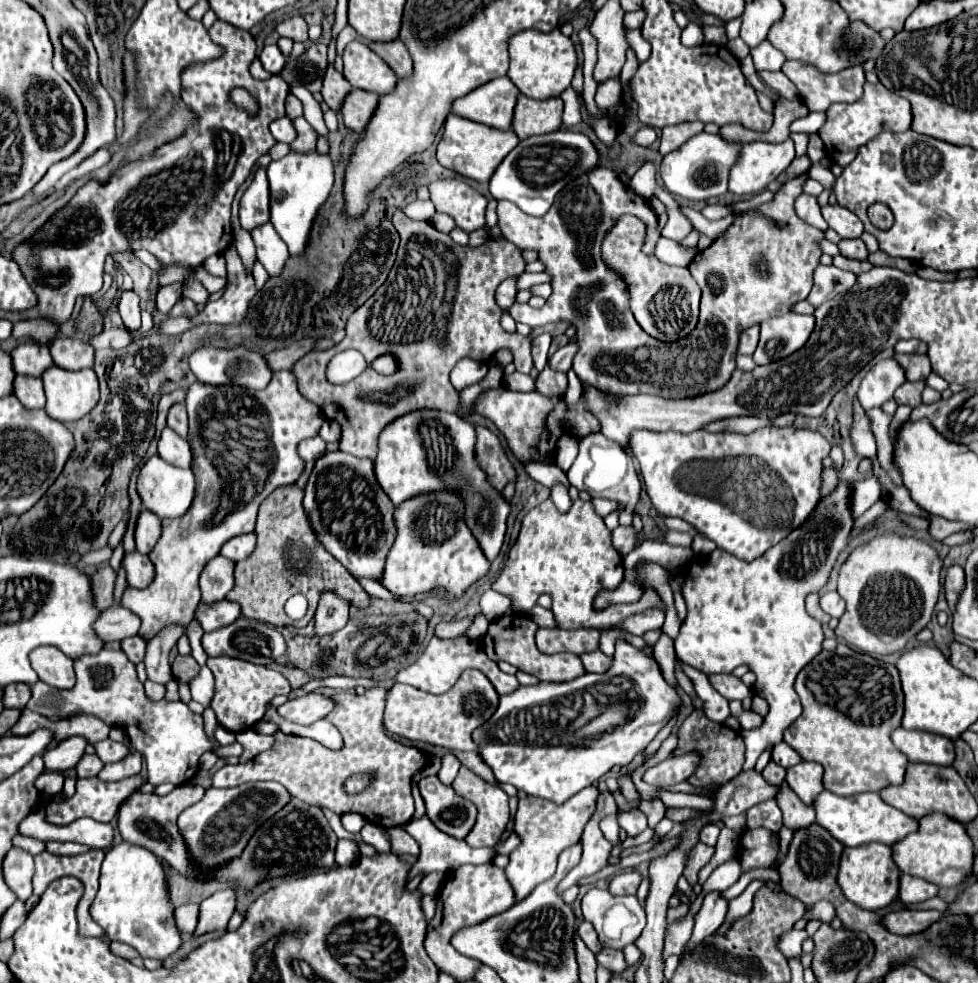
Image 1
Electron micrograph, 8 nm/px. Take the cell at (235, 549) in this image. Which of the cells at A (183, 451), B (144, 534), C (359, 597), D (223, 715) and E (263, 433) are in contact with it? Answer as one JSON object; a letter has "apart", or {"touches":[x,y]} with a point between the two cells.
{"A":"apart","B":"apart","C":{"touches":[253,551]},"D":"apart","E":{"touches":[232,538]}}

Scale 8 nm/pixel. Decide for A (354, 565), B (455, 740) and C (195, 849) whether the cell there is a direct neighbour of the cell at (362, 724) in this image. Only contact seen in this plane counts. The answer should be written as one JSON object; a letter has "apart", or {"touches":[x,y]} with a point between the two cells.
{"A":"apart","B":{"touches":[384,709]},"C":{"touches":[255,781]}}

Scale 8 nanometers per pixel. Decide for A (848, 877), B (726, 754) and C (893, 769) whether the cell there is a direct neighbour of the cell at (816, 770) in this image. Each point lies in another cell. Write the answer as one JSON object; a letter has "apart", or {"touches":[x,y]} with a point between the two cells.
{"A":"apart","B":"apart","C":{"touches":[821,766]}}

